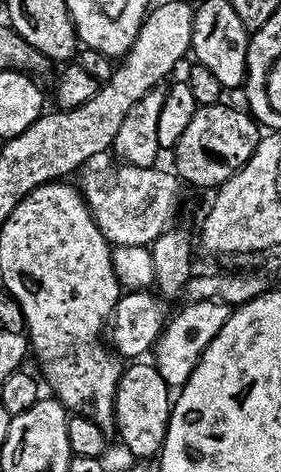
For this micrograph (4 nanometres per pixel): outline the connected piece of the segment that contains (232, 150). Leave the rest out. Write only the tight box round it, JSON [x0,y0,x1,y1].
[173,102,261,190]

